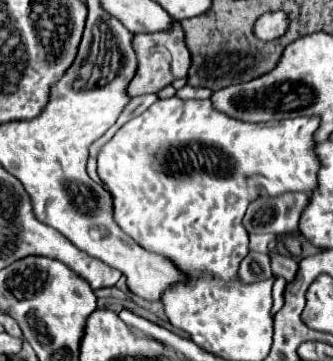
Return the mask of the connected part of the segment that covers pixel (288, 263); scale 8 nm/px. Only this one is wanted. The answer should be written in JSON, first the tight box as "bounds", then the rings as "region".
{"bounds":[269,241,297,283],"region":[[[275,241],[269,245],[269,255],[271,255],[271,265],[273,265],[273,275],[275,277],[283,277],[287,283],[293,281],[293,277],[297,275],[297,261],[293,257],[283,257],[275,253]]]}

